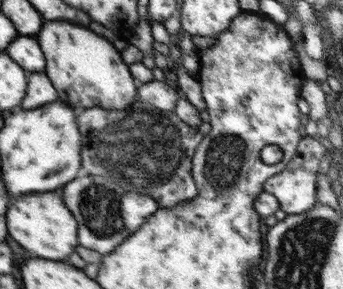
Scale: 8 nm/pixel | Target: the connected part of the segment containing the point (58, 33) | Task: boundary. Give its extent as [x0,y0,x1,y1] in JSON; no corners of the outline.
[36,20,140,111]

